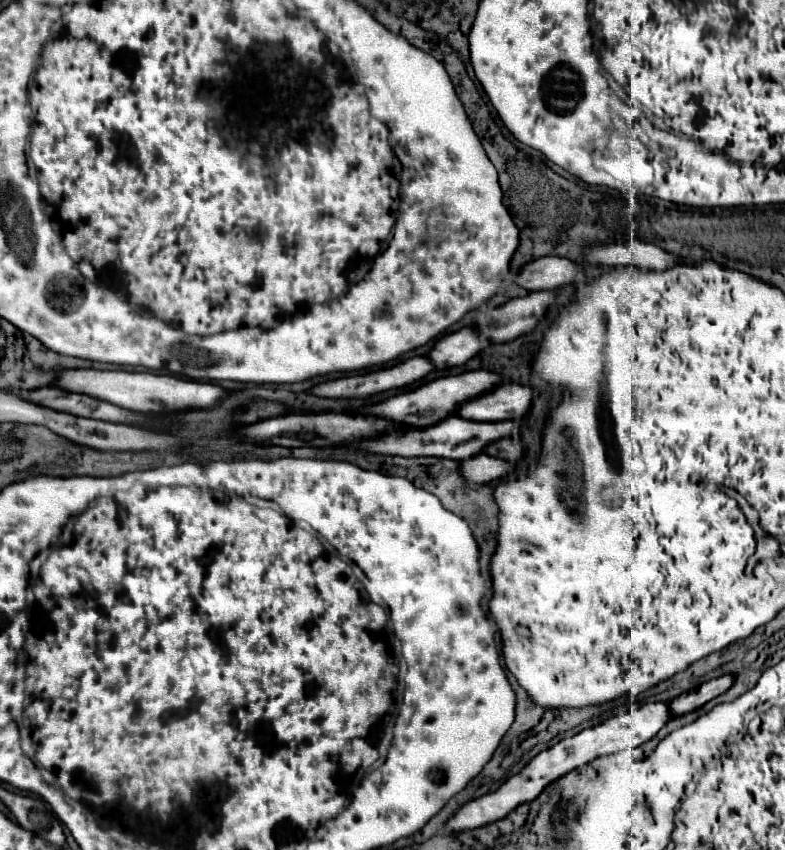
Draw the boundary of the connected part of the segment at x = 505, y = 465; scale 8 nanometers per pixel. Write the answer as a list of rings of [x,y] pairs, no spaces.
[[[477,454],[469,460],[459,462],[459,474],[469,482],[469,484],[485,484],[491,480],[497,480],[505,476],[513,466],[505,460],[491,458],[487,454]]]

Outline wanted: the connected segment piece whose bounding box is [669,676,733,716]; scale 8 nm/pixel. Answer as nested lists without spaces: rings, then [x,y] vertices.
[[[721,676],[717,680],[709,680],[709,682],[693,688],[693,690],[681,694],[679,698],[675,698],[675,700],[669,702],[671,716],[681,716],[681,714],[687,714],[687,712],[693,712],[693,710],[701,708],[711,698],[723,694],[731,684],[733,684],[731,676]]]

